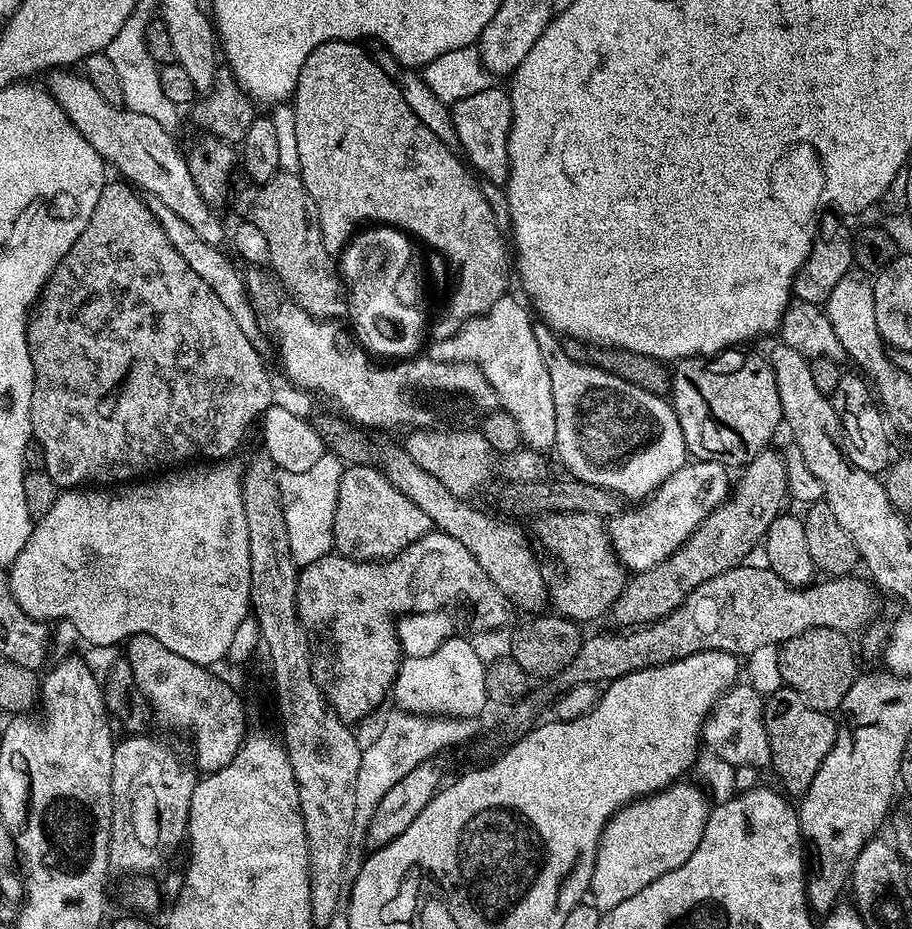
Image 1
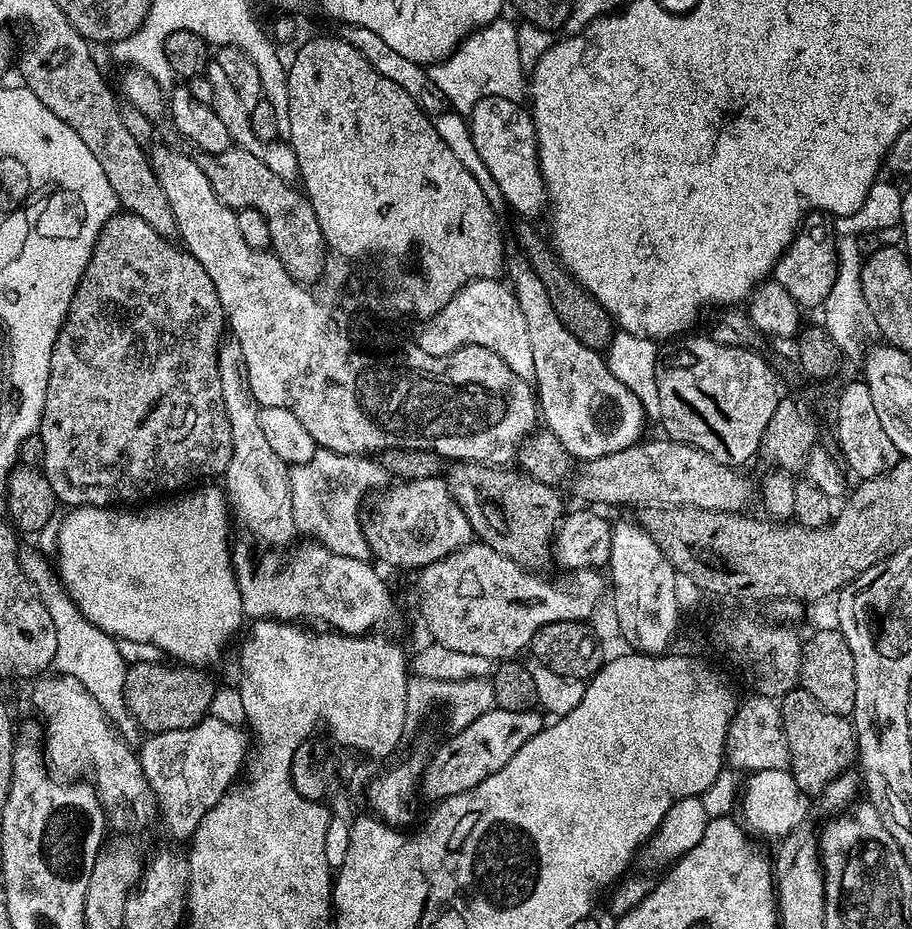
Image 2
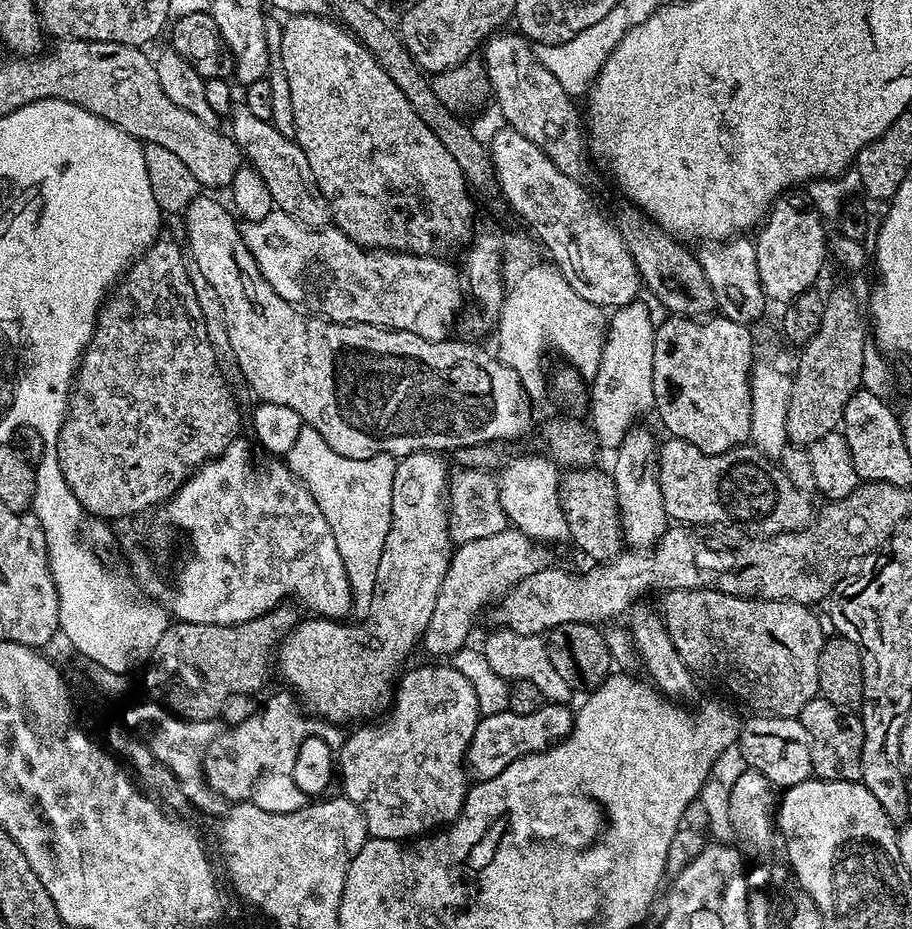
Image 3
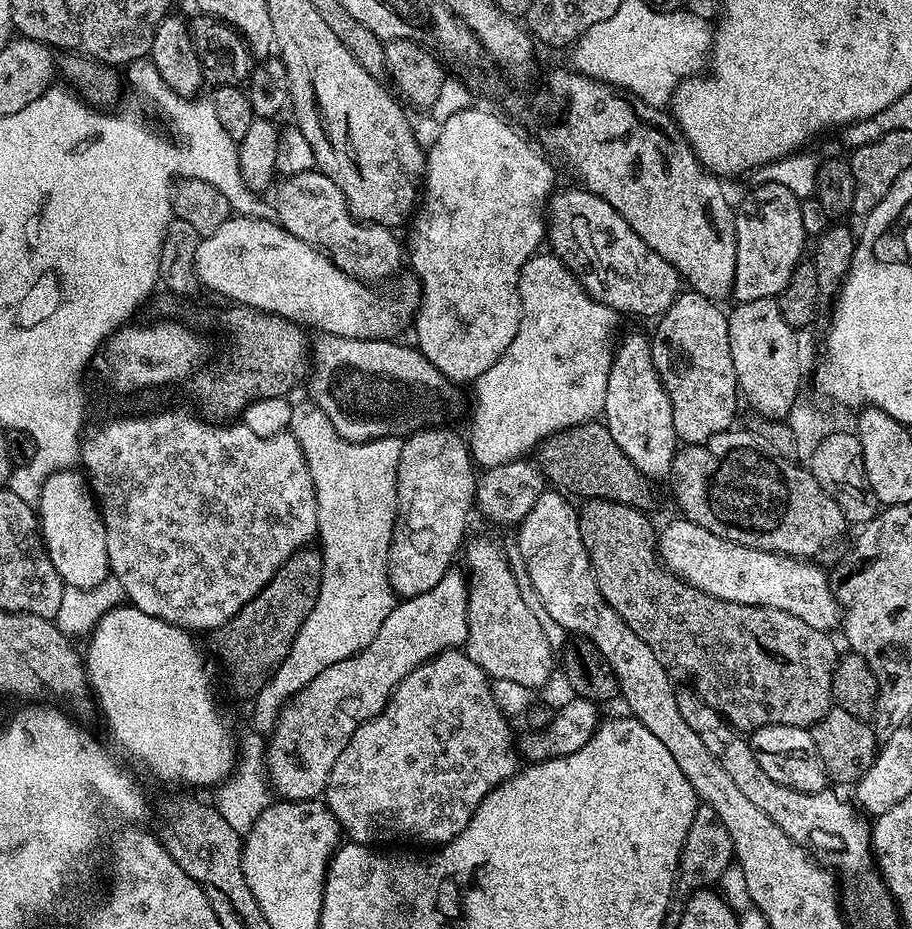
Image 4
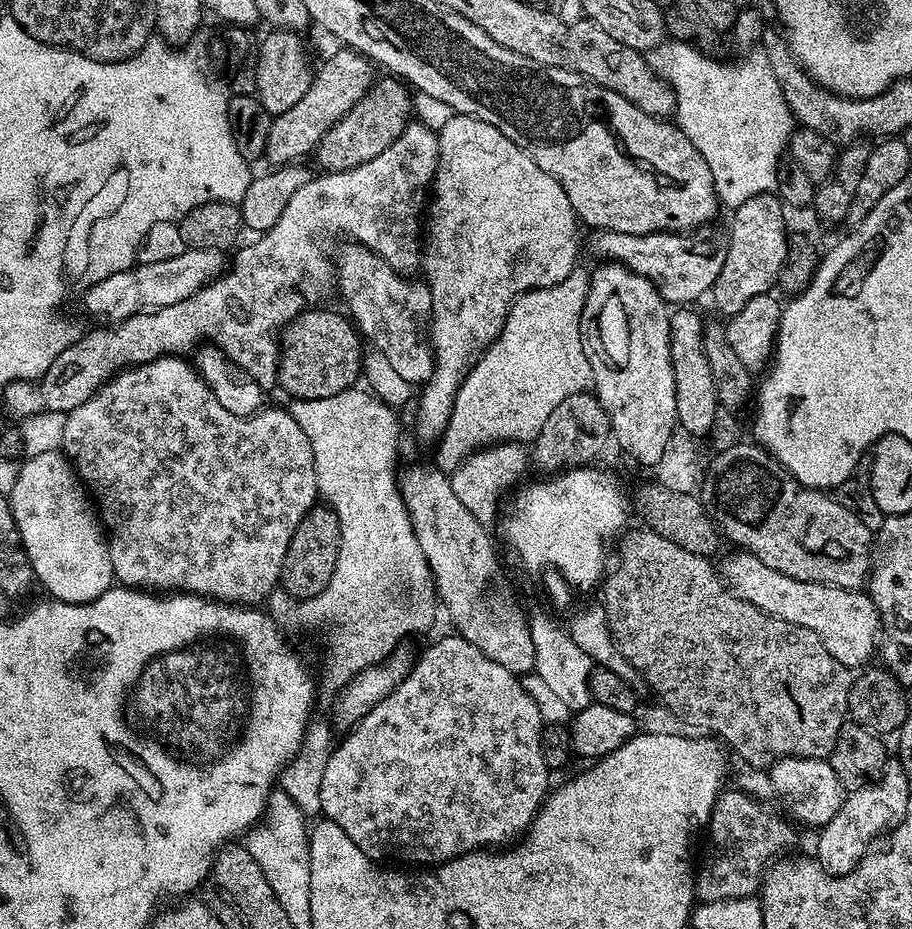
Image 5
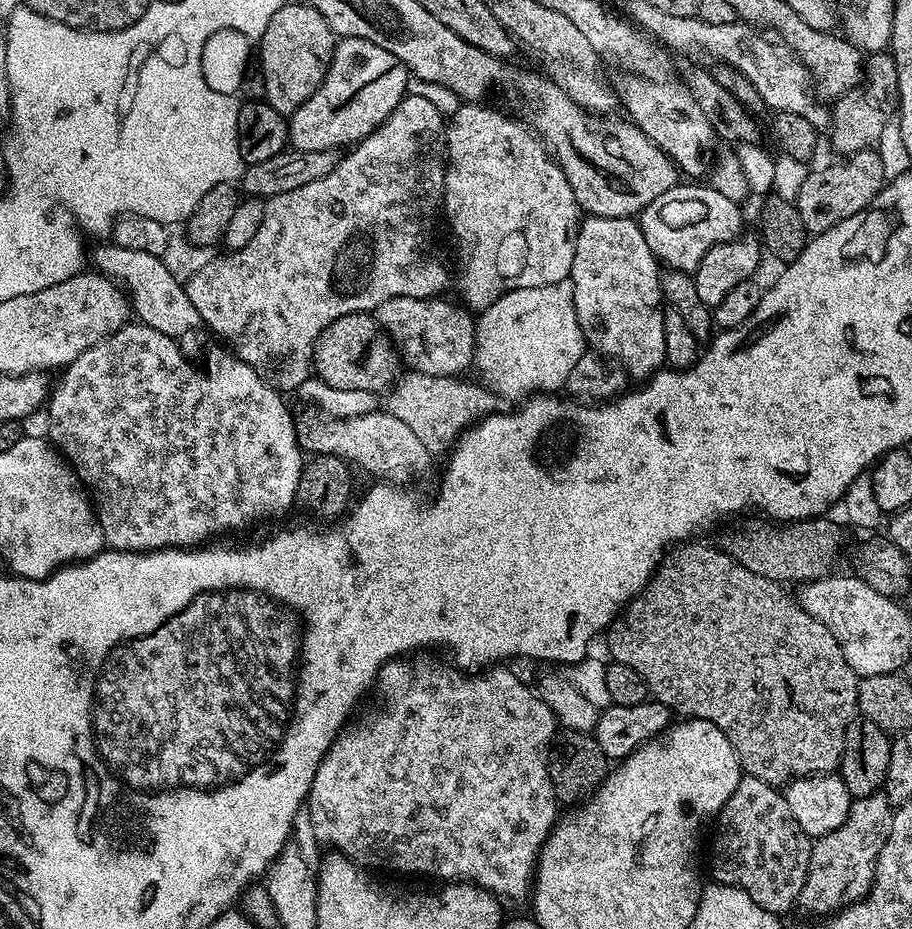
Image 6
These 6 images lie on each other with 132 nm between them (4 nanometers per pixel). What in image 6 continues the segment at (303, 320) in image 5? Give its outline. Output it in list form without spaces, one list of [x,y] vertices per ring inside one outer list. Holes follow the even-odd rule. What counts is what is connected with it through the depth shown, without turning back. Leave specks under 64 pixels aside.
[[[355,312],[338,318],[320,335],[314,372],[326,382],[326,386],[334,386],[337,390],[366,390],[384,394],[401,375],[402,357],[373,313]]]

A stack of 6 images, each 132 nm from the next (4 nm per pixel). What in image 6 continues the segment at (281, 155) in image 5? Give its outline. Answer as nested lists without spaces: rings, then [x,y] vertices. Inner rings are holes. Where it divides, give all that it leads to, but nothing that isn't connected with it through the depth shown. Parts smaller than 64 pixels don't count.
[[[345,36],[337,43],[322,86],[287,117],[288,143],[298,152],[331,152],[355,146],[388,121],[409,88],[408,67],[390,50],[382,50],[366,38]]]

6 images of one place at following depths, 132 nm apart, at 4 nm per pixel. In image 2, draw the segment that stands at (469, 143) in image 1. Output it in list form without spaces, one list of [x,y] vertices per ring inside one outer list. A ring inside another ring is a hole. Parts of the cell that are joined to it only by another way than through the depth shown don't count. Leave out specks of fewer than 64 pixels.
[[[482,98],[482,102],[472,107],[467,121],[474,138],[474,150],[478,150],[478,158],[486,162],[486,170],[490,170],[494,182],[498,182],[505,205],[521,212],[524,215],[521,217],[532,218],[528,216],[536,216],[546,208],[548,191],[540,173],[532,114],[522,105],[506,98]]]

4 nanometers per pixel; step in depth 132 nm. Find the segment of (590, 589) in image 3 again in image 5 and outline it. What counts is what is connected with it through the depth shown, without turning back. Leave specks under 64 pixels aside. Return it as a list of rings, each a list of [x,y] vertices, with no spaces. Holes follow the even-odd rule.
[[[732,551],[724,561],[719,561],[718,571],[724,577],[724,583],[736,595],[774,618],[818,634],[826,650],[830,650],[830,654],[834,654],[834,658],[838,658],[838,662],[845,664],[849,670],[859,669],[869,663],[867,660],[871,658],[872,652],[874,656],[878,648],[876,635],[879,637],[882,632],[880,615],[871,596],[860,590],[790,578],[766,566],[766,562],[759,560],[752,552]]]

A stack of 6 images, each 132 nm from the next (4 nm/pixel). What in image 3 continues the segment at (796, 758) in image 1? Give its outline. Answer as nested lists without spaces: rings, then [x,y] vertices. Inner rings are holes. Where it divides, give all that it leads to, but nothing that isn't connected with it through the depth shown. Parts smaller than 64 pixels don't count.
[[[817,698],[802,706],[798,717],[808,735],[812,776],[818,780],[860,780],[862,770],[862,722],[855,711]]]

